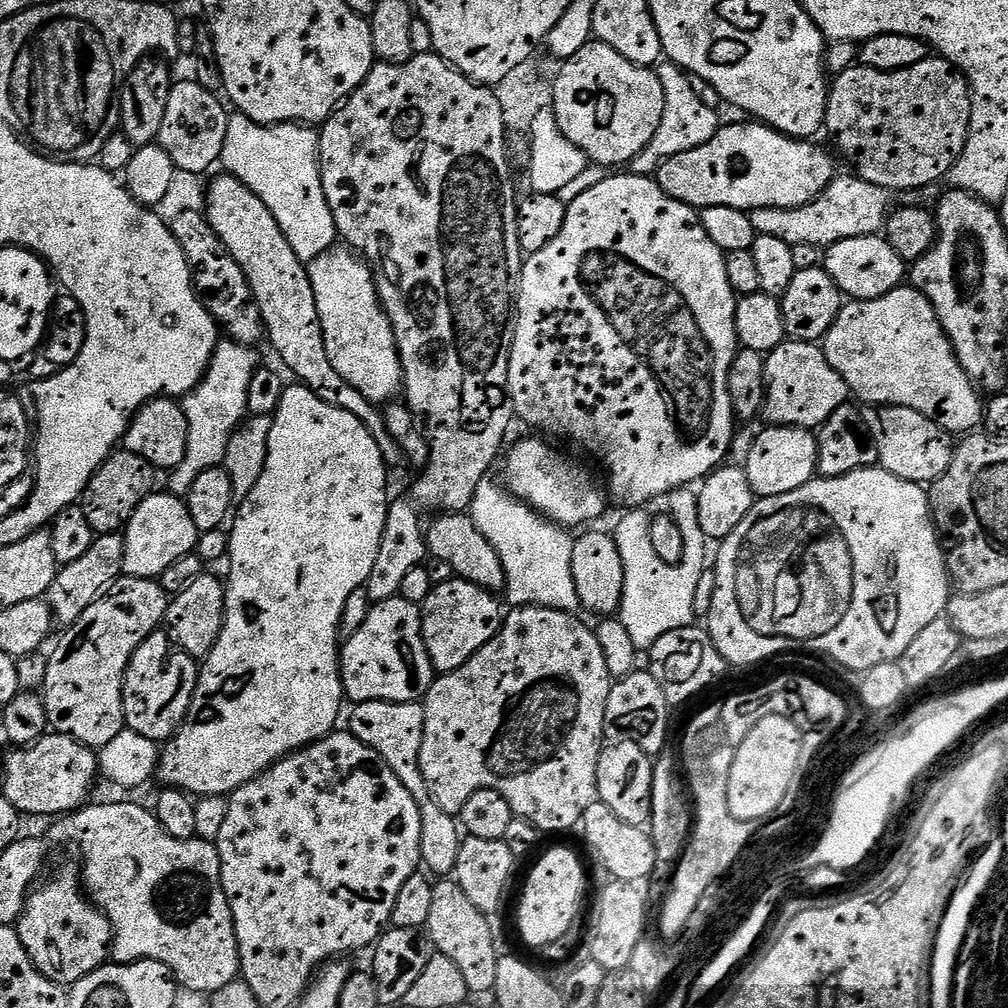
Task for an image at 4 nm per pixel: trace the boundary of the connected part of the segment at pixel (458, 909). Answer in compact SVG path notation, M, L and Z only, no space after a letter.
M440 878L433 883L434 899L430 901L430 918L426 925L428 939L439 955L450 958L458 970L462 970L462 978L466 978L469 993L491 993L496 987L498 978L498 962L501 953L496 952L496 936L492 933L493 921L466 898L462 886L454 878Z

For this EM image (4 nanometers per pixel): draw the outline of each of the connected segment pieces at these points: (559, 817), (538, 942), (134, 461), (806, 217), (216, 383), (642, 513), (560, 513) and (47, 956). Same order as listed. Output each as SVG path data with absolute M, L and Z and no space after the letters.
M529 604L513 607L511 611L505 615L497 636L490 638L490 642L486 642L486 646L482 646L482 650L478 650L478 654L471 656L465 664L458 666L458 670L437 675L430 690L424 695L424 733L420 751L422 778L426 778L426 786L434 802L438 802L438 806L442 806L442 810L446 810L446 814L451 816L459 817L462 806L466 806L467 800L470 799L470 794L485 788L502 794L502 798L510 802L513 817L529 820L541 833L568 832L575 824L577 827L583 821L586 810L590 810L590 806L598 800L598 762L606 747L604 719L614 677L606 666L606 658L602 654L602 646L595 631L591 627L587 628L579 620L579 615Z
M552 848L532 868L528 881L524 884L524 893L520 896L520 913L516 924L520 927L520 936L532 948L544 948L547 944L556 944L572 928L576 915L580 912L580 903L584 900L584 868L580 860L568 848Z
M117 450L108 456L106 462L102 462L100 469L90 478L82 497L82 507L93 532L97 534L120 532L127 526L134 510L138 510L138 506L142 506L142 502L146 502L146 498L153 495L157 487L156 476L158 476L157 469L153 468L150 462L146 462L146 458L138 458L138 454Z
M840 174L829 182L828 189L818 199L806 206L763 208L754 210L750 215L754 230L759 235L782 238L782 242L790 245L810 243L816 248L826 250L834 242L842 242L846 238L883 233L888 213L894 204L891 198L893 199L889 189L874 186L874 182L866 182L855 174Z
M221 339L216 345L212 361L198 382L196 389L183 397L184 413L188 423L186 438L186 458L171 469L166 485L173 496L187 497L190 486L198 479L202 470L210 470L223 465L226 458L226 446L230 446L230 438L240 427L248 412L248 391L250 380L254 378L262 360L255 347L240 344L237 340Z
M691 487L677 488L671 493L671 500L670 514L678 522L684 539L683 564L667 564L654 554L654 546L650 542L653 515L649 509L639 507L625 511L614 531L624 571L618 619L622 626L626 626L630 638L634 638L634 646L638 650L650 650L662 634L689 627L697 619L694 590L698 590L698 578L702 578L706 570L704 555L708 552L710 541L702 534L702 526L698 523L696 492Z
M536 439L540 440L520 440L512 449L507 449L508 465L504 468L503 479L508 491L561 526L588 524L598 519L604 512L605 493L602 488L600 493L591 474L582 465L559 456L548 445L551 443L547 439Z
M64 868L53 880L42 884L29 891L24 913L15 925L16 933L20 936L26 954L46 979L61 986L71 986L86 978L95 968L101 968L109 959L112 951L112 924L104 911L88 899L77 873L75 876L70 869Z

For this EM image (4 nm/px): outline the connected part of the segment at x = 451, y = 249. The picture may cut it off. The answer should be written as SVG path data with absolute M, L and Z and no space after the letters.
M416 54L404 64L373 64L362 86L358 86L358 90L352 92L331 118L324 121L318 133L322 189L325 190L326 202L334 216L334 226L339 232L339 239L359 253L371 267L372 280L380 295L380 305L390 318L394 330L396 349L404 371L402 388L406 396L408 392L407 407L412 409L413 417L419 421L424 435L428 437L428 463L423 465L421 472L424 473L417 478L416 485L413 488L411 485L410 499L394 500L388 506L382 546L378 546L378 558L374 558L374 570L370 570L366 585L368 597L379 602L400 595L406 574L421 567L429 555L426 528L423 523L420 525L420 512L411 504L411 496L420 508L437 508L435 511L440 514L467 513L474 502L478 486L491 473L488 471L491 470L500 447L501 452L505 447L504 439L508 436L508 427L514 424L512 399L508 396L508 363L514 331L514 305L516 294L520 291L520 270L524 266L525 257L518 242L518 195L516 196L516 180L512 177L514 164L510 159L510 152L508 156L507 136L510 136L510 131L503 122L501 103L491 87L469 80L440 56Z

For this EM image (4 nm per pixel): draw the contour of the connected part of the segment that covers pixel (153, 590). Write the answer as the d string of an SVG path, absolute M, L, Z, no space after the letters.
M121 575L120 579L100 597L98 602L94 602L94 606L90 606L90 610L86 610L86 614L82 614L82 618L78 618L78 622L74 622L70 627L63 629L60 641L56 644L56 649L51 650L48 657L48 665L46 666L46 678L42 687L42 695L44 705L46 706L46 714L48 722L53 733L62 736L72 736L78 742L85 744L87 748L95 748L97 750L106 746L106 742L110 742L119 732L125 731L124 722L124 675L128 669L128 663L131 662L132 656L138 650L138 646L142 646L142 642L146 642L146 638L150 638L150 634L157 631L164 623L164 616L168 612L168 601L170 597L167 592L162 590L159 579L147 580L146 578L138 578L137 576Z

